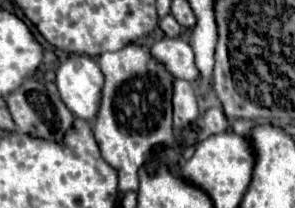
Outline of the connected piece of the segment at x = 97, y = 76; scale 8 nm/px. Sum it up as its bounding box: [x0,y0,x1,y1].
[56,54,104,122]

